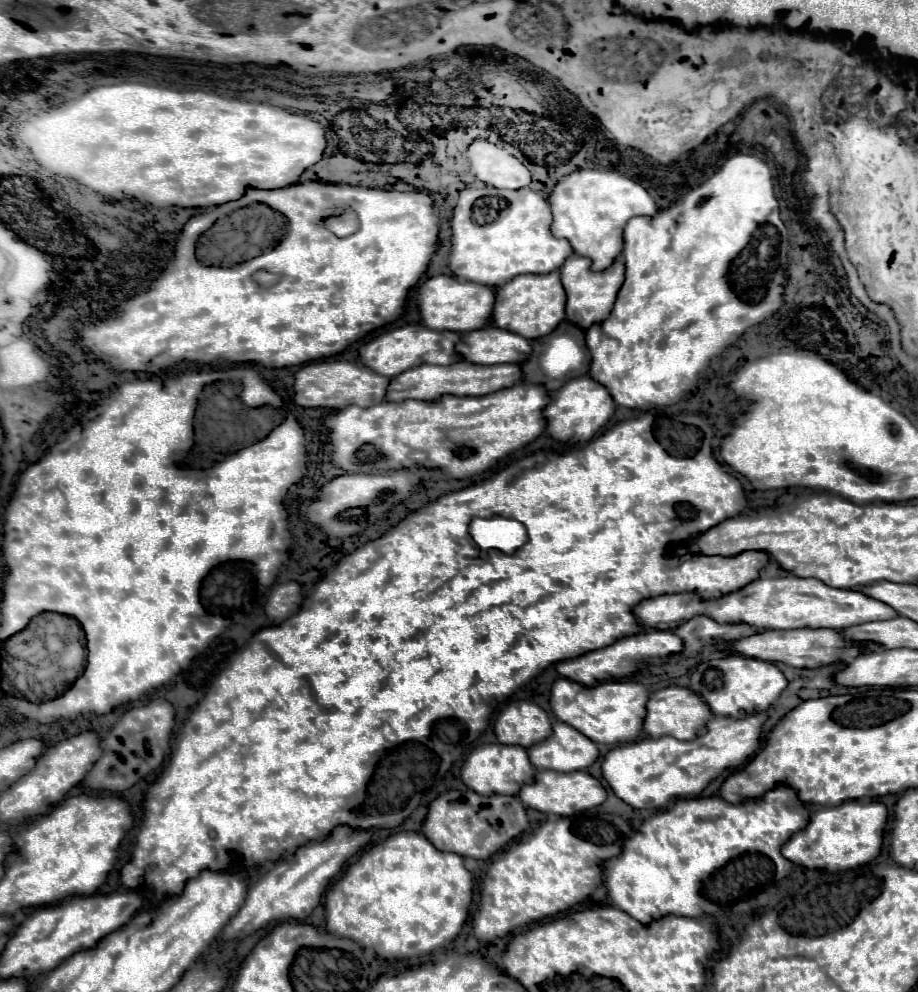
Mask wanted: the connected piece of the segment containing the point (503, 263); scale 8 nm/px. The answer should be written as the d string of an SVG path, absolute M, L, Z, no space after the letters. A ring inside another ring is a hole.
M467 188L461 192L459 202L453 210L451 220L451 258L449 268L457 278L485 284L499 288L505 282L513 280L519 274L549 274L553 270L559 270L565 260L573 254L573 248L569 240L555 238L549 230L551 226L551 208L549 202L533 192L531 188L519 188L519 190L499 190L499 188Z

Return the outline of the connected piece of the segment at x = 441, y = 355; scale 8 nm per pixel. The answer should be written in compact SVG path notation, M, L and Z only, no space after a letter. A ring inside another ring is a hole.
M407 324L401 328L385 330L371 342L359 348L359 358L365 366L373 368L381 376L399 376L401 372L415 368L419 364L453 364L461 360L461 354L455 350L455 344L461 340L457 332L437 332L423 324Z

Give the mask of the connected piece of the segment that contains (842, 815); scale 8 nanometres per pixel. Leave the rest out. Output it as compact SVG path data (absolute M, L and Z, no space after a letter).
M847 800L841 806L821 808L811 814L807 828L795 832L787 844L781 848L781 854L793 864L805 866L809 870L851 870L861 864L875 860L881 854L883 830L889 818L889 810L883 802L855 802Z

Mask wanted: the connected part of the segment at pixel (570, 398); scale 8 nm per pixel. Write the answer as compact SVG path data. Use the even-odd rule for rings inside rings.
M591 376L573 378L561 390L555 392L553 402L545 408L547 432L563 444L585 444L595 436L599 428L603 428L611 420L615 408L617 404L603 384L595 382Z

